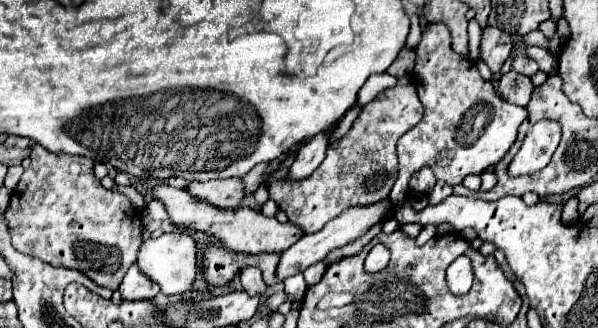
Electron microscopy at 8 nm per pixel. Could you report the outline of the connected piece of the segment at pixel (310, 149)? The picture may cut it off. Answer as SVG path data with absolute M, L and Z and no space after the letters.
M336 125L334 127L330 127L328 131L322 131L322 133L318 133L318 135L314 135L310 141L306 141L302 147L300 147L300 151L298 151L298 155L296 155L296 159L294 159L294 163L292 163L292 167L290 167L290 179L304 179L304 177L308 177L314 169L318 169L318 165L324 161L324 157L326 157L326 149L328 149L328 139L330 139L330 135L332 135L332 131L336 129Z

